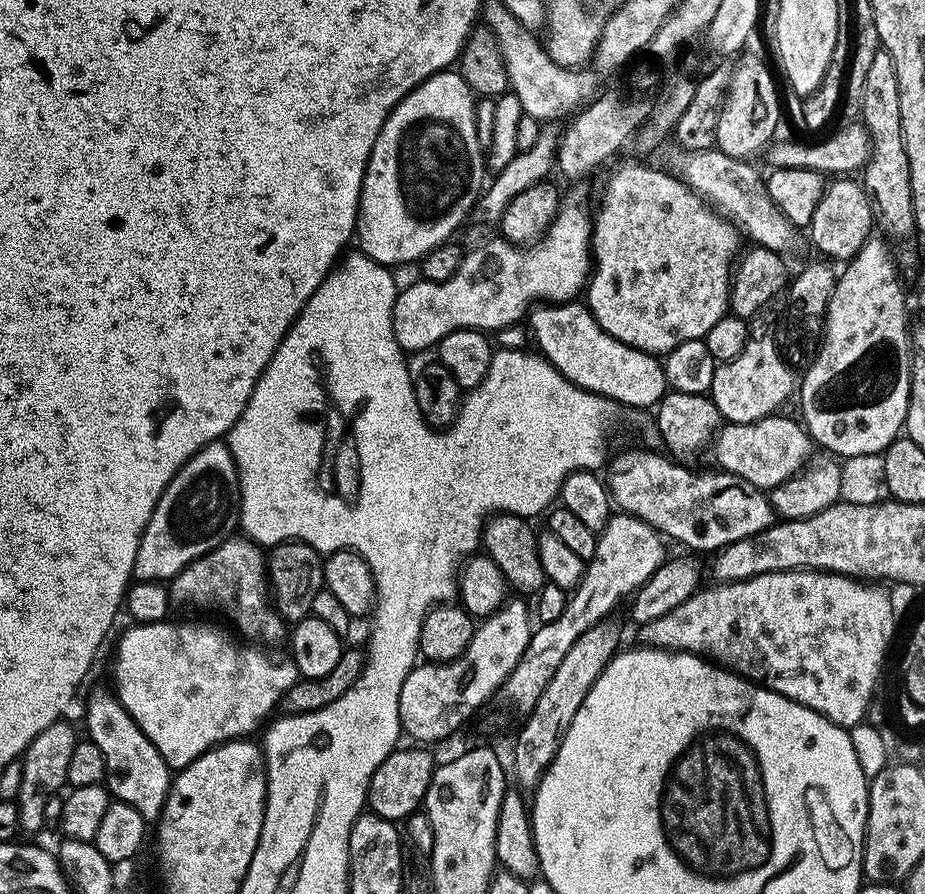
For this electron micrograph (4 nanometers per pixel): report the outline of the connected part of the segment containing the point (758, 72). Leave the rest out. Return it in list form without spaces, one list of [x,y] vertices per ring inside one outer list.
[[[758,60],[740,62],[718,114],[715,147],[739,159],[749,159],[773,141],[780,122],[780,100],[767,66]]]

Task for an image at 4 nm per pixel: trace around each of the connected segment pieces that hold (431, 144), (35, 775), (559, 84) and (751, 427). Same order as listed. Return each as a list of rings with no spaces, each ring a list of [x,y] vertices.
[[[445,70],[443,72],[435,72],[429,80],[421,82],[409,96],[403,96],[396,103],[396,109],[386,118],[386,122],[374,142],[372,153],[368,159],[368,165],[364,171],[364,181],[362,182],[362,190],[360,191],[360,211],[356,213],[356,231],[354,236],[357,241],[360,239],[359,251],[371,258],[374,262],[385,266],[393,266],[392,264],[415,265],[430,250],[434,250],[440,244],[449,243],[455,237],[452,235],[459,230],[460,223],[468,215],[470,217],[473,215],[476,201],[479,200],[480,193],[486,187],[484,172],[486,173],[486,152],[478,138],[476,100],[474,99],[474,94],[468,88],[466,81],[460,77],[459,71]]]
[[[65,722],[51,724],[38,738],[30,742],[30,746],[22,757],[22,786],[18,790],[15,803],[19,816],[19,827],[25,832],[36,832],[45,827],[43,810],[49,798],[61,791],[60,787],[68,784],[70,758],[74,755],[74,746],[78,743],[78,735]]]
[[[497,7],[497,12],[493,14],[489,20],[486,20],[487,27],[495,35],[499,49],[502,50],[503,62],[506,66],[507,80],[509,89],[515,93],[519,104],[523,108],[525,116],[530,116],[541,122],[552,122],[554,118],[560,118],[566,114],[575,113],[582,105],[589,103],[595,94],[599,91],[598,75],[595,71],[588,72],[589,69],[571,69],[558,67],[556,63],[548,56],[545,47],[540,44],[535,35],[524,29],[518,22],[518,18],[514,18],[514,14],[510,14],[510,10],[504,7]]]
[[[773,414],[749,424],[725,423],[715,437],[716,460],[721,469],[750,482],[756,488],[771,490],[797,476],[805,467],[814,441],[799,419]]]

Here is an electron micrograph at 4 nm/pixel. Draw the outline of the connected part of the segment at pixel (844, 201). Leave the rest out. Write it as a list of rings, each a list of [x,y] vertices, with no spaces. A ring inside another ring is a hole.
[[[836,178],[825,187],[820,201],[812,215],[810,233],[812,244],[829,261],[844,260],[851,262],[862,250],[867,240],[873,239],[872,224],[874,228],[874,205],[864,190],[863,183],[856,184],[852,178]]]

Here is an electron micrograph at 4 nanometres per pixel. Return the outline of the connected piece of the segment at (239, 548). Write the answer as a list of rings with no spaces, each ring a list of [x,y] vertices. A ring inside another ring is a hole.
[[[236,539],[222,541],[217,548],[186,565],[170,582],[172,603],[193,604],[208,612],[225,612],[241,637],[256,635],[272,640],[282,621],[270,603],[265,553],[254,540]]]

